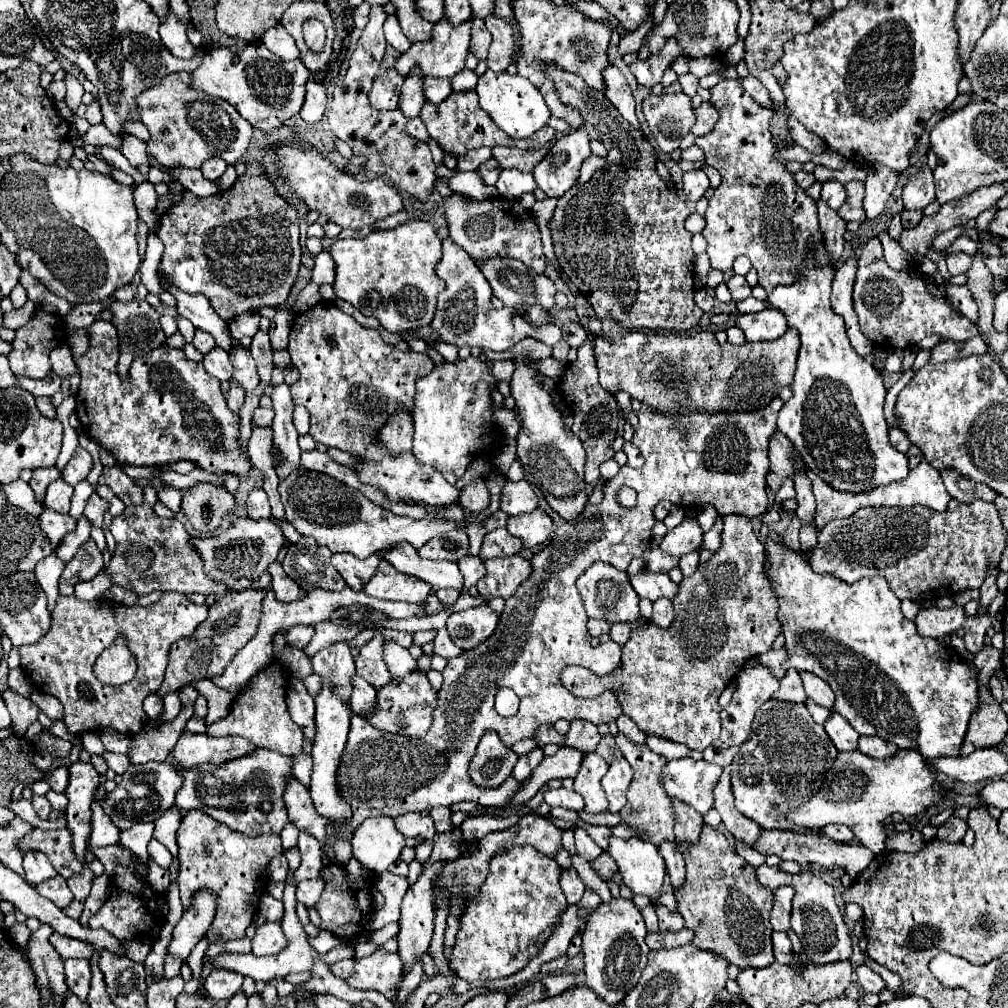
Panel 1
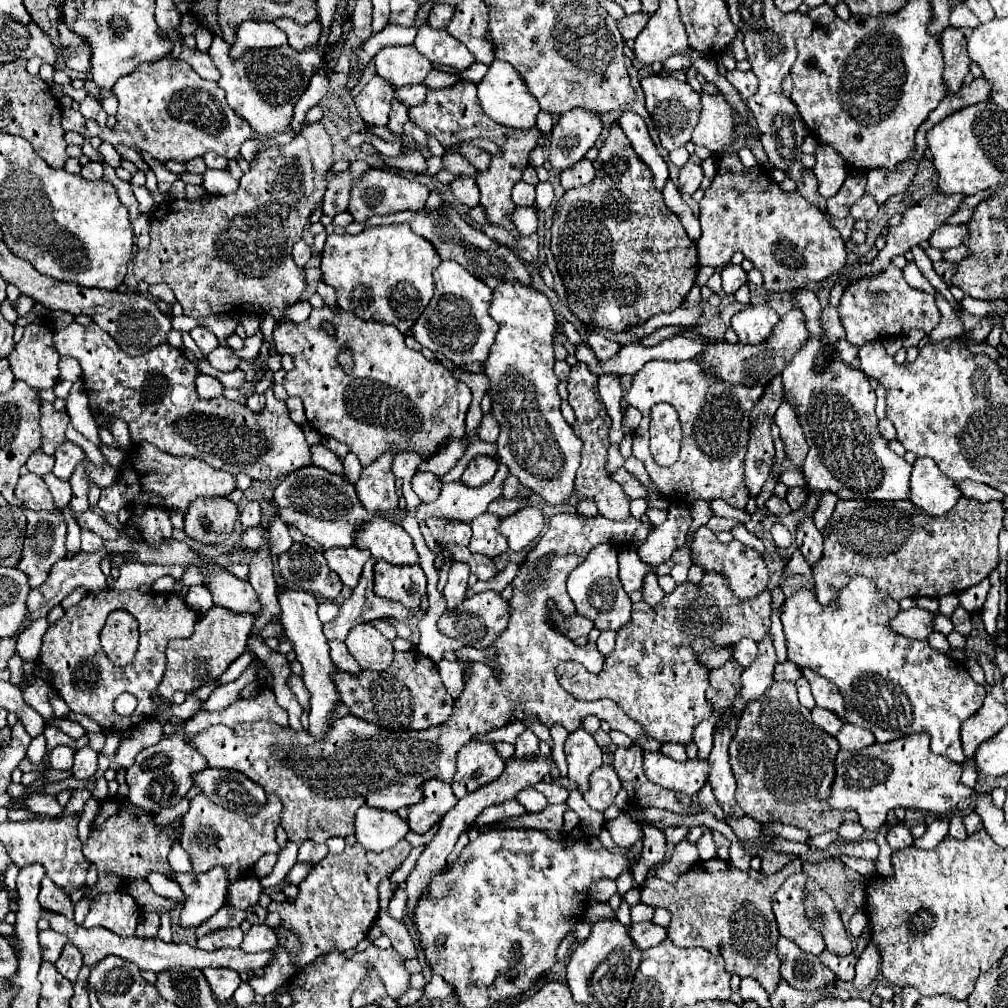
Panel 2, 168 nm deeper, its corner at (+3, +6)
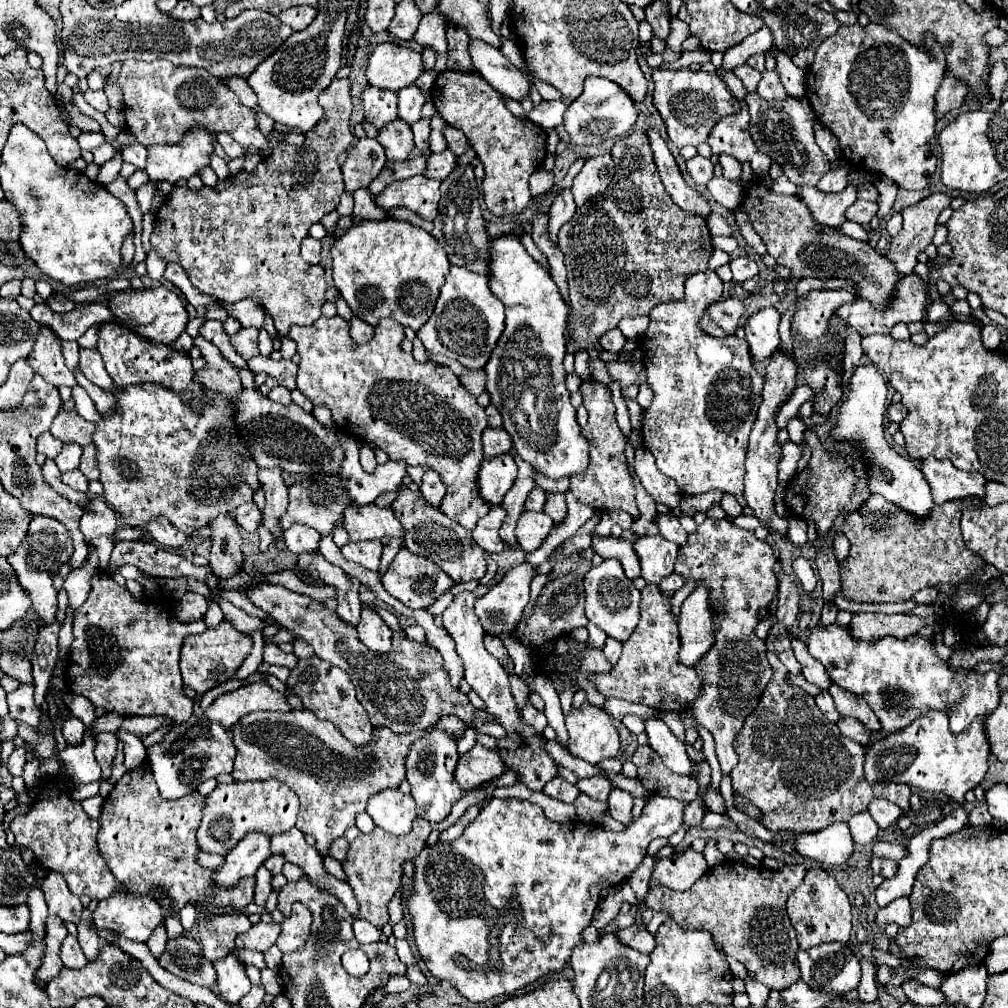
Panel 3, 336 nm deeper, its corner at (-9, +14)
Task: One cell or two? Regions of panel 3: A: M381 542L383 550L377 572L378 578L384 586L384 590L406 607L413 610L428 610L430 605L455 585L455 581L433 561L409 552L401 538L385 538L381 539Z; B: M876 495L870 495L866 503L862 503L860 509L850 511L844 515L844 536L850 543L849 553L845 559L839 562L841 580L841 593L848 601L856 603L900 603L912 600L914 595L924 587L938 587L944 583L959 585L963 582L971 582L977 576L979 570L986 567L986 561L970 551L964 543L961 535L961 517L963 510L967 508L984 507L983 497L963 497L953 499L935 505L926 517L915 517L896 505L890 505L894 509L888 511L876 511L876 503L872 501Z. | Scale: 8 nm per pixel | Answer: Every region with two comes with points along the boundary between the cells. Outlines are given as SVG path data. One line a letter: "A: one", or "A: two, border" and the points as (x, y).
A: two, border (403, 546), (390, 561), (381, 578)
B: one

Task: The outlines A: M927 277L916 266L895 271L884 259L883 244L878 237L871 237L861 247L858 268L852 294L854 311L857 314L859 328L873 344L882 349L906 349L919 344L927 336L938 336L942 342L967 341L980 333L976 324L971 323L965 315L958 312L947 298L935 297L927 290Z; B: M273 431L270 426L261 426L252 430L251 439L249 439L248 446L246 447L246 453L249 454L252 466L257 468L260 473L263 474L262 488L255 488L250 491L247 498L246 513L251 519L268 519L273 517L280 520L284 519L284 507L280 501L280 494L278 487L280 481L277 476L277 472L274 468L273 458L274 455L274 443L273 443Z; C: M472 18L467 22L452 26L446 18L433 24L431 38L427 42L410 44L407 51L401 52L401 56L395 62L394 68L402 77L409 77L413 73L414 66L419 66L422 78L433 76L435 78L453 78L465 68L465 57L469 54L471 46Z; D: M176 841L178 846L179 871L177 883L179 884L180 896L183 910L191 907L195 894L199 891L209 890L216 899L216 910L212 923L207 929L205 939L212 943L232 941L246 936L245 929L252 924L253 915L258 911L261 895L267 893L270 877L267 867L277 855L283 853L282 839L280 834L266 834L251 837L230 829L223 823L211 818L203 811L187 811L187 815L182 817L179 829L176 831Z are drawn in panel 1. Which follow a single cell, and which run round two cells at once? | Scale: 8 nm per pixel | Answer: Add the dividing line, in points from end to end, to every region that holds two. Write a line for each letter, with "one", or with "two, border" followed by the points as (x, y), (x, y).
A: one
B: two, border (263, 488), (268, 497), (272, 514)
C: one
D: one

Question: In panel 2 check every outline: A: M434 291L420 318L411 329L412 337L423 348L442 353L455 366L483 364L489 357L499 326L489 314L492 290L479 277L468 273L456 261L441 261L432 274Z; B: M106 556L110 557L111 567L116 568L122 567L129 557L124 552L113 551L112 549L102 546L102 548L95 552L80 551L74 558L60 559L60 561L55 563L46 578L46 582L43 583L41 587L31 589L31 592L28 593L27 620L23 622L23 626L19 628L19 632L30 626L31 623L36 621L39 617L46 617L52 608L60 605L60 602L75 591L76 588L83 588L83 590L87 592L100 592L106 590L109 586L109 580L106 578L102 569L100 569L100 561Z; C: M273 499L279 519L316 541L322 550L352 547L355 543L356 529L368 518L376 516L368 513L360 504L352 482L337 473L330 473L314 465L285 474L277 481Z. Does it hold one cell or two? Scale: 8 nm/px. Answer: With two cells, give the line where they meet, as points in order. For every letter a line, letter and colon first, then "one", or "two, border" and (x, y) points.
A: one
B: one
C: one

